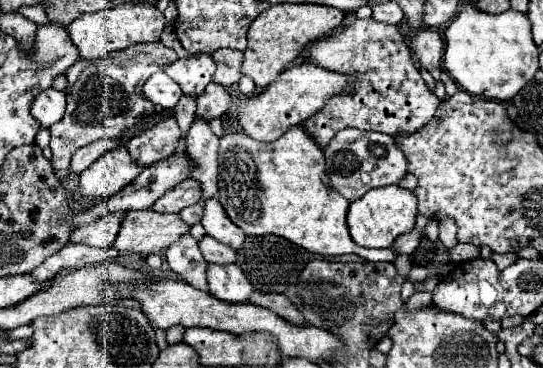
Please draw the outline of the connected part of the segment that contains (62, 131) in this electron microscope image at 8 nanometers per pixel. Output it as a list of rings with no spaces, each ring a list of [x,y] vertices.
[[[156,42],[128,46],[126,50],[118,50],[104,60],[78,60],[66,70],[66,114],[60,122],[50,126],[50,164],[58,180],[66,180],[70,176],[70,158],[74,150],[102,138],[120,138],[126,128],[138,124],[154,112],[152,102],[144,100],[142,86],[154,72],[166,70],[176,58],[178,56],[174,50],[166,48],[162,42]]]

